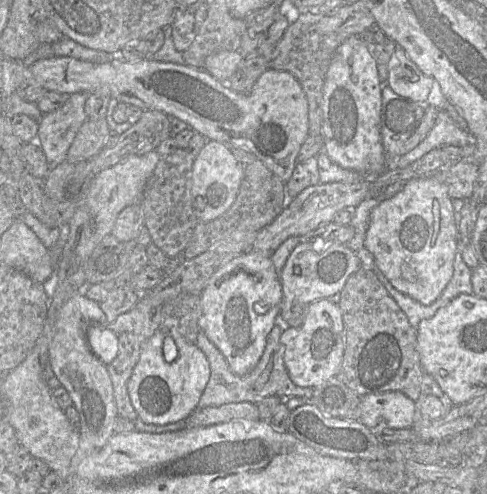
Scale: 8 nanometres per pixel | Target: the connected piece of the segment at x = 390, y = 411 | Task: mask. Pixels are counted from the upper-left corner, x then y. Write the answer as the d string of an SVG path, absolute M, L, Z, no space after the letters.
M399 391L360 396L359 421L371 432L380 421L390 429L411 428L414 413L415 402Z

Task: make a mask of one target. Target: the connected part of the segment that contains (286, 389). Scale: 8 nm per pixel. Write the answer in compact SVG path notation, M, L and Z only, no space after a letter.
M275 325L273 327L267 337L265 349L257 365L248 374L239 376L232 372L223 354L207 338L205 333L199 331L196 345L207 357L211 375L199 400L198 409L238 402L251 402L256 404L272 395L282 398L283 401L289 397L304 397L310 400L314 388L295 385L291 381L285 368L282 358L282 346L280 343L282 332L283 330L279 326Z

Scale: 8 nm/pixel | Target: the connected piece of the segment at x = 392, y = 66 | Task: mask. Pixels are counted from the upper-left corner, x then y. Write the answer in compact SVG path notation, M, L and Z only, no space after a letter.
M396 45L388 63L386 85L399 96L426 104L433 82L408 58L404 49Z

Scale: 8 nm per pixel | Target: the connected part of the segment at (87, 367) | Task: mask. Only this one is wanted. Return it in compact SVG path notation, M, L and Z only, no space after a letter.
M79 292L74 293L65 302L57 316L48 348L52 371L61 386L69 393L73 406L79 413L79 448L83 452L90 452L93 448L105 444L114 434L114 422L118 416L107 364L92 352L86 340L86 329L91 324L109 323L98 302Z

